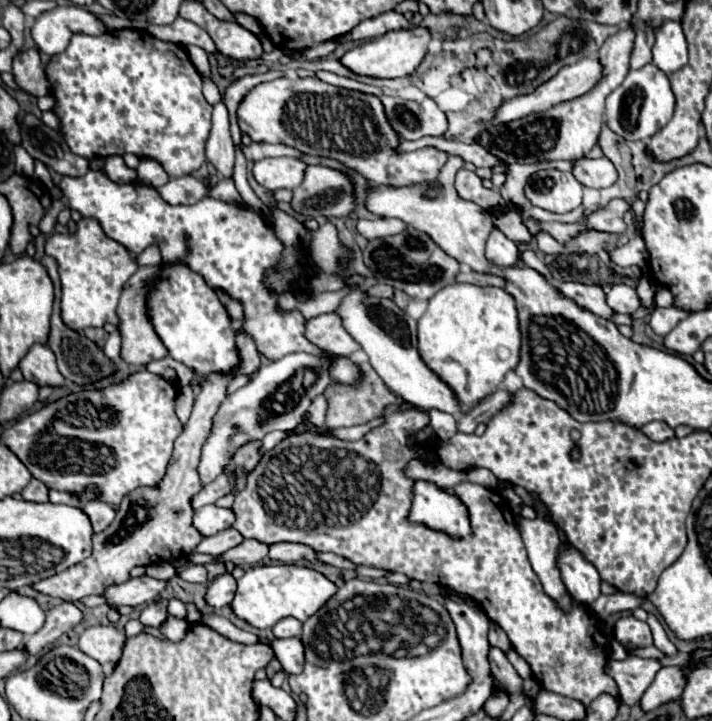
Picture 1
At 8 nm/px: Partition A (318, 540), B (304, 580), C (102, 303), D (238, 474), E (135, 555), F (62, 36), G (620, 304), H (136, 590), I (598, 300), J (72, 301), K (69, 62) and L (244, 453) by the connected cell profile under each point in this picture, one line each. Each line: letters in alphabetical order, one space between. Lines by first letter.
A
B
C J
D L
E
F
G
H
I
K

